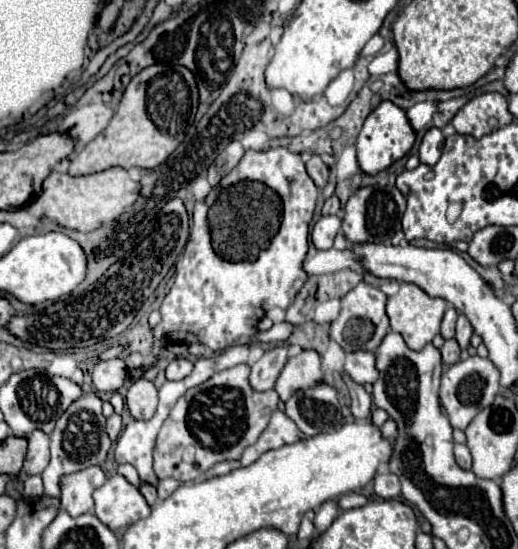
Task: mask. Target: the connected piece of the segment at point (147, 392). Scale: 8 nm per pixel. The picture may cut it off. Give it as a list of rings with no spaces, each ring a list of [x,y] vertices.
[[[135,380],[125,396],[127,408],[135,420],[147,420],[157,408],[157,388],[149,380]]]

